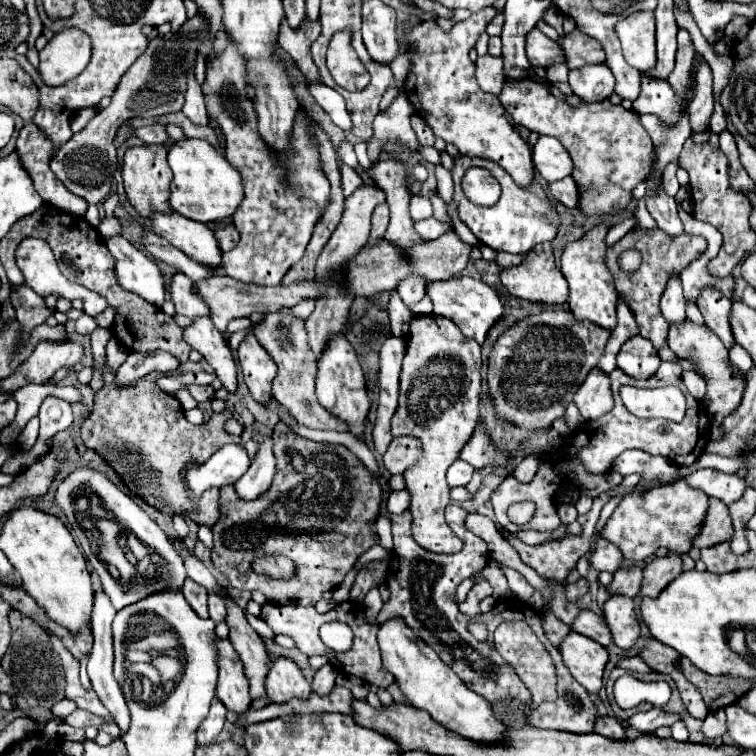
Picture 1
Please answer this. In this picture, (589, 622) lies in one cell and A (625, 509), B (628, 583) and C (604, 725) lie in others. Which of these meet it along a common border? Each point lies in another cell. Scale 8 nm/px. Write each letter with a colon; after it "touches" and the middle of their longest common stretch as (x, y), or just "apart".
A: apart
B: apart
C: apart

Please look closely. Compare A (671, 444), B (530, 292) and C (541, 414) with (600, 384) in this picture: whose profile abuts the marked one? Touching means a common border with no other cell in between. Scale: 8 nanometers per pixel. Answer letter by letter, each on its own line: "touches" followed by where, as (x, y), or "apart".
A: touches (612, 395)
B: apart
C: touches (581, 384)

